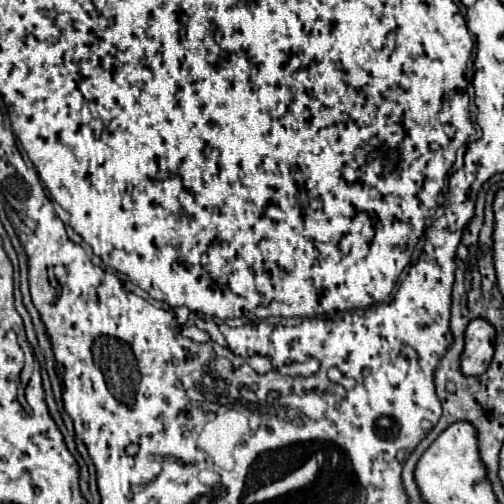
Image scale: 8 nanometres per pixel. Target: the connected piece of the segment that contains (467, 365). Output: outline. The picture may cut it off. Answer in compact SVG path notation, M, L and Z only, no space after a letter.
M475 319L465 331L465 349L461 353L461 373L467 377L479 377L487 371L493 359L495 329L483 319Z

